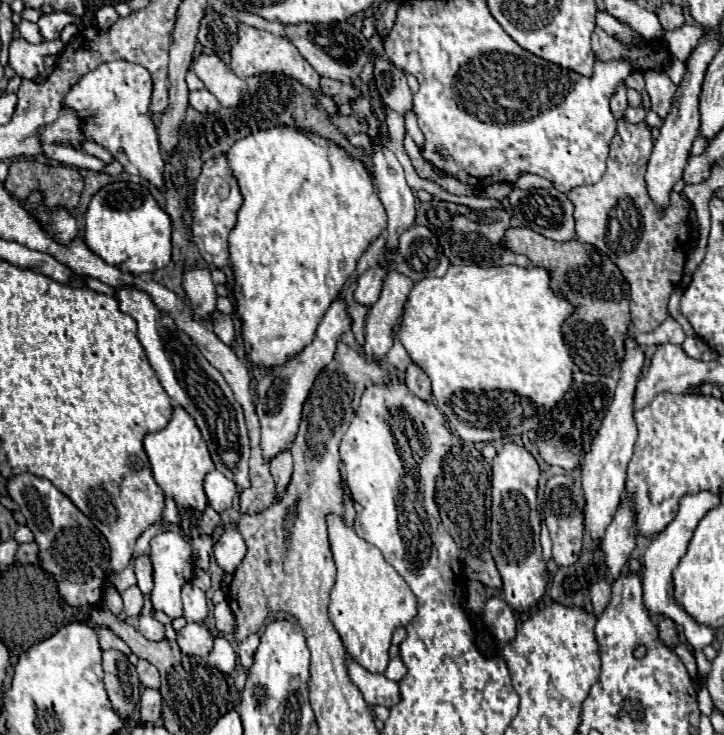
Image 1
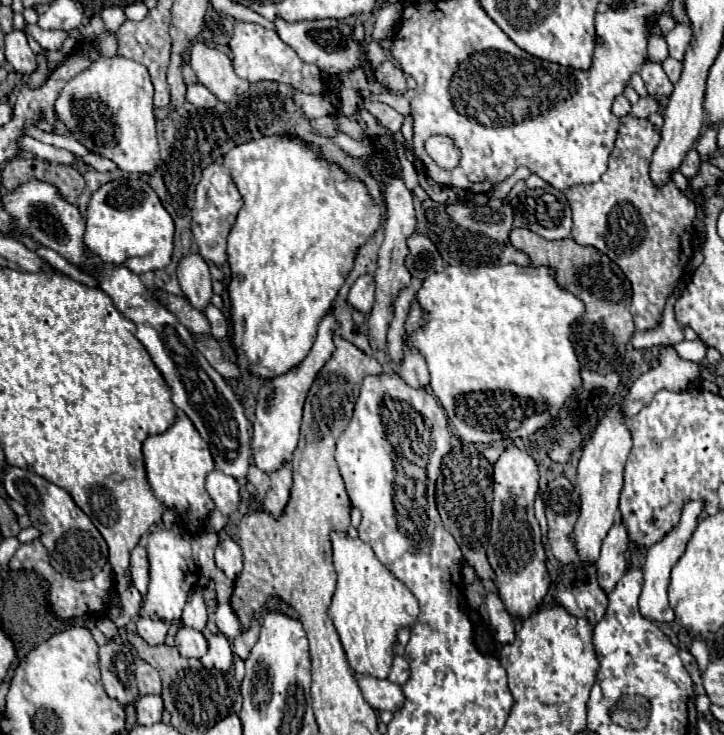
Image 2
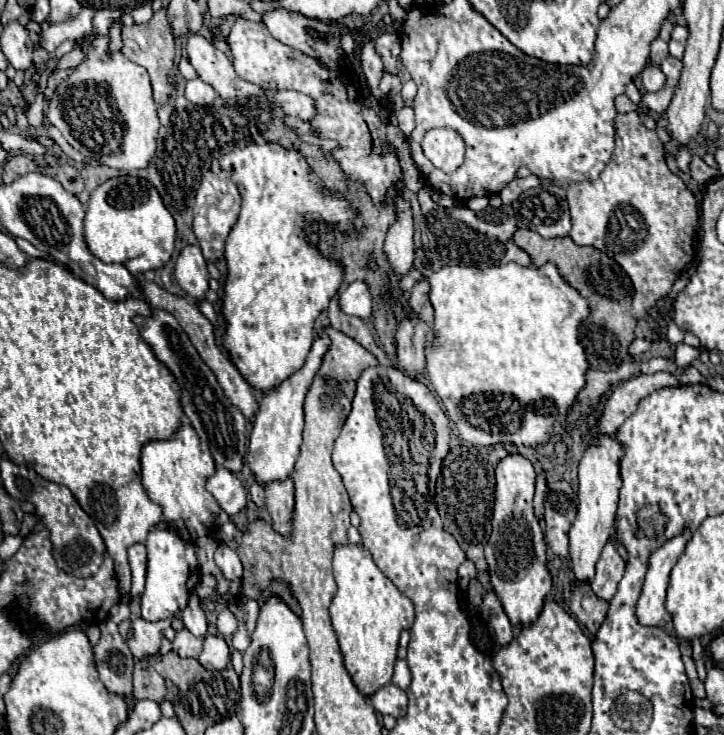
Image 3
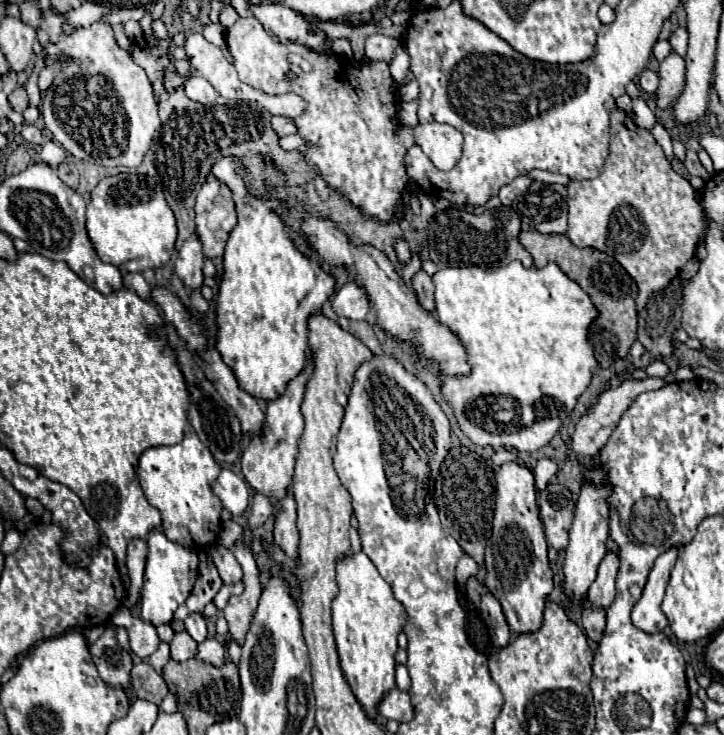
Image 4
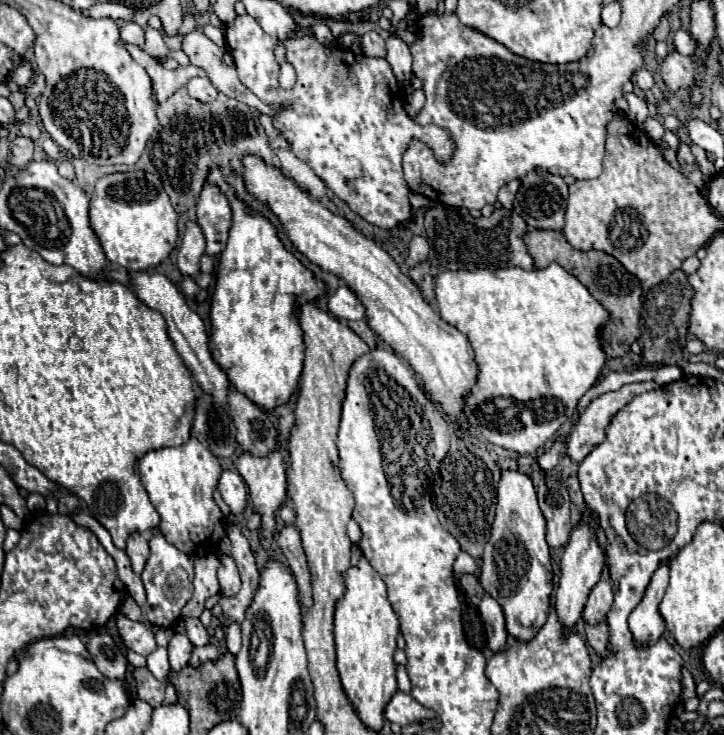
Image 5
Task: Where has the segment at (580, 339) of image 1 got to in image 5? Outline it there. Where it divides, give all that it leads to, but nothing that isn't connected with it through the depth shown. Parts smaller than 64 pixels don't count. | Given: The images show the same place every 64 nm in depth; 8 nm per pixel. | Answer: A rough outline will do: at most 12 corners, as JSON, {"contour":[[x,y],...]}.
{"contour":[[562,232],[524,234],[536,268],[556,262],[608,310],[608,360],[640,336],[642,288],[614,256]]}

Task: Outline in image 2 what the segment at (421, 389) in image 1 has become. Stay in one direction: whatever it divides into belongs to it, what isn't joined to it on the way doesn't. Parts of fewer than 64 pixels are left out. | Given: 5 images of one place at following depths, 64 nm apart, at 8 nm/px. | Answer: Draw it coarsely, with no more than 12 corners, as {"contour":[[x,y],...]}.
{"contour":[[404,344],[400,376],[412,388],[428,388],[424,358]]}

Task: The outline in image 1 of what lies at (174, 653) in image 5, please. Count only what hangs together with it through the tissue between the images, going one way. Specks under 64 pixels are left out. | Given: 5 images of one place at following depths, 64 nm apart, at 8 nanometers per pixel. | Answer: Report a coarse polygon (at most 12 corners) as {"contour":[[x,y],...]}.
{"contour":[[188,622],[176,640],[188,656],[208,656],[214,638],[208,628]]}

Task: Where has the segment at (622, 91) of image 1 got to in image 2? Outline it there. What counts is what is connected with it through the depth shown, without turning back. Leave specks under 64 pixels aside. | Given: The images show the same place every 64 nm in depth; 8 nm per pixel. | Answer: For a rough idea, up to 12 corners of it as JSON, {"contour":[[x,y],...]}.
{"contour":[[622,94],[616,96],[612,112],[618,118],[630,112],[630,102]]}

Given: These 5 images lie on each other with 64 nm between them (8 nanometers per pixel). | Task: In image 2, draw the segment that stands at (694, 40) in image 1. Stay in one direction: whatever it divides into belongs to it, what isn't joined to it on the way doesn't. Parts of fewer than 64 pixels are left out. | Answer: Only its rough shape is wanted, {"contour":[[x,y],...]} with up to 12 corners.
{"contour":[[676,24],[664,36],[670,56],[684,58],[692,28]]}

